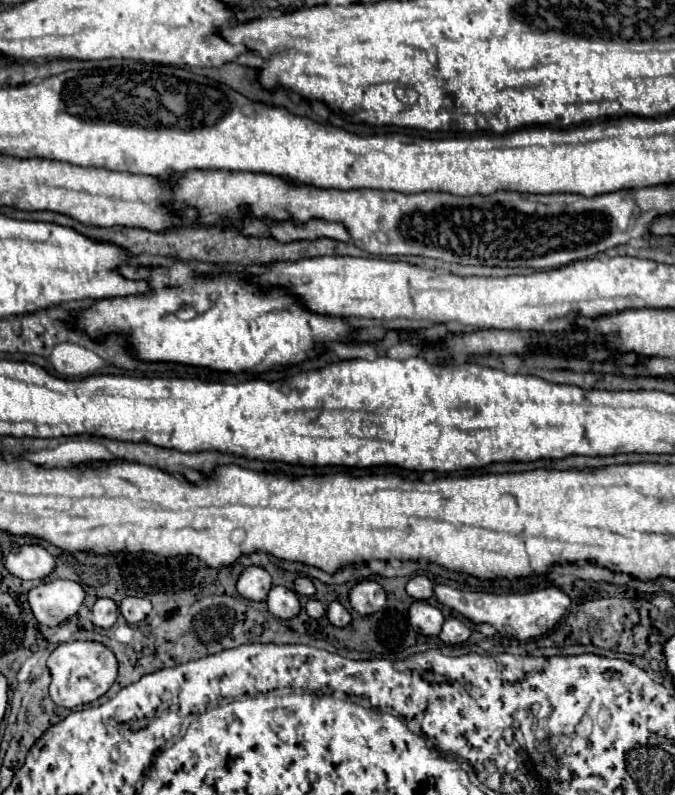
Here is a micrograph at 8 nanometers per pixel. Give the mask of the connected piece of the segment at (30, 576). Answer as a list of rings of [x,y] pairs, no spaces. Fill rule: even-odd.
[[[24,544],[6,556],[6,568],[22,580],[42,580],[54,572],[56,562],[46,548],[38,544]]]

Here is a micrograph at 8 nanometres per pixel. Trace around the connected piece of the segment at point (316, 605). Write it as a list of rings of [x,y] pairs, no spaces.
[[[310,598],[310,600],[308,600],[308,604],[306,604],[306,612],[308,612],[308,616],[310,616],[310,618],[318,620],[318,618],[322,618],[322,616],[326,614],[326,608],[322,606],[322,602],[318,602],[318,600]]]

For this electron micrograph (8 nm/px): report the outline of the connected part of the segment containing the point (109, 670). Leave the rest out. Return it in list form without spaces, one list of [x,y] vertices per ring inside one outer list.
[[[66,642],[60,644],[47,660],[47,667],[52,674],[50,698],[64,708],[76,708],[98,700],[116,680],[116,656],[104,644],[98,642]]]

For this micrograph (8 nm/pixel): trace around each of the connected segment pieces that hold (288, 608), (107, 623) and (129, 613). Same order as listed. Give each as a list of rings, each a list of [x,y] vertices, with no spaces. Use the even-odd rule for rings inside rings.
[[[274,586],[268,594],[268,610],[282,620],[290,620],[294,616],[298,616],[300,612],[300,602],[296,592],[284,588],[284,586]]]
[[[98,598],[92,608],[92,624],[96,628],[112,628],[118,618],[118,606],[110,598]]]
[[[128,596],[120,604],[120,612],[126,618],[126,622],[130,622],[130,624],[142,622],[150,614],[150,610],[152,610],[152,604],[148,600],[136,598],[136,596]]]

